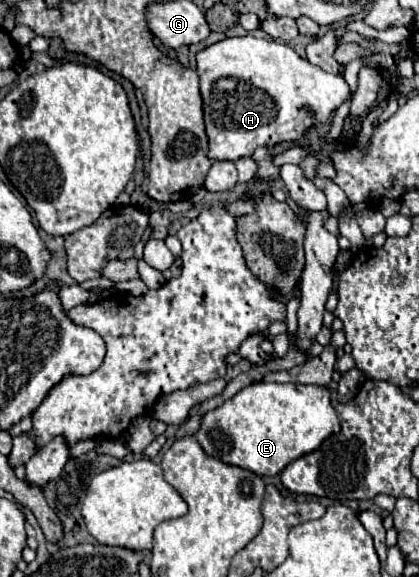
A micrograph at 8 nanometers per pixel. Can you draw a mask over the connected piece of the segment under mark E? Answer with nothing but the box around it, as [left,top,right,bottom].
[197,383,341,475]

